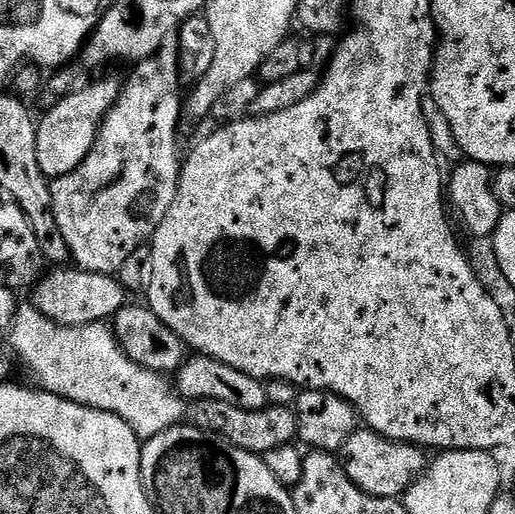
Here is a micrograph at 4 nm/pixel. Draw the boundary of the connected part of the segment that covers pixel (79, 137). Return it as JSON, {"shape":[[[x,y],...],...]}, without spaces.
{"shape":[[[101,80],[98,84],[92,82],[86,83],[77,89],[76,92],[70,92],[67,96],[62,96],[56,101],[57,104],[45,117],[40,117],[37,126],[37,149],[39,150],[39,166],[43,174],[47,177],[62,176],[71,174],[87,158],[95,138],[99,134],[101,124],[105,120],[105,115],[111,110],[111,106],[117,101],[117,95],[121,93],[122,81]]]}

